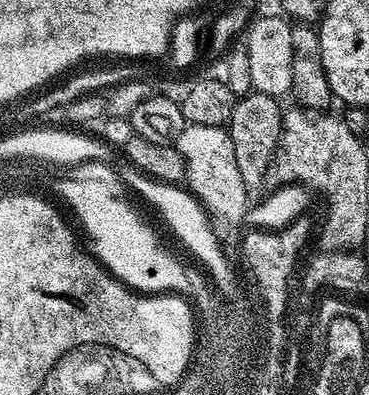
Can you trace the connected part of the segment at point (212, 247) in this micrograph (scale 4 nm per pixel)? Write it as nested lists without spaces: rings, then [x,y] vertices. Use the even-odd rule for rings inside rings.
[[[125,157],[119,160],[116,174],[123,184],[125,182],[130,188],[134,189],[160,213],[161,217],[168,223],[171,231],[176,235],[177,242],[190,245],[202,257],[202,261],[208,263],[208,268],[210,268],[212,273],[224,275],[224,262],[228,260],[227,254],[224,253],[216,237],[216,233],[211,225],[213,222],[210,220],[207,210],[189,190],[145,176],[144,173],[137,171]]]

